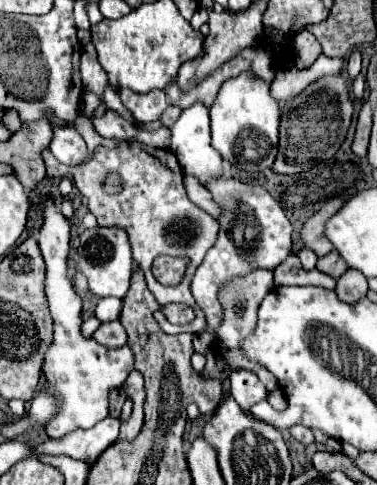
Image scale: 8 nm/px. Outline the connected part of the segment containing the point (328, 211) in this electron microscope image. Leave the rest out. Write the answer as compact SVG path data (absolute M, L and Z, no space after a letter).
M339 198L327 200L327 202L321 206L321 210L315 212L315 214L303 224L303 228L301 228L301 234L299 234L301 244L303 244L305 248L311 248L319 258L333 250L331 242L323 236L323 226L325 226L325 222L341 208L341 204L343 204L343 202L341 202Z

